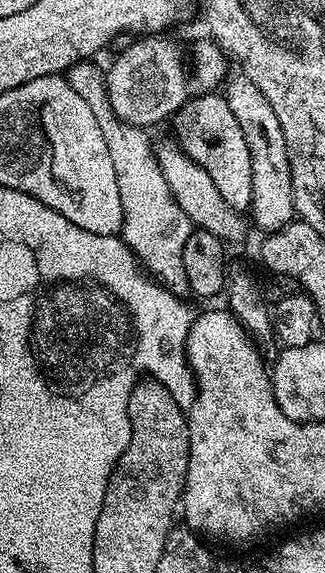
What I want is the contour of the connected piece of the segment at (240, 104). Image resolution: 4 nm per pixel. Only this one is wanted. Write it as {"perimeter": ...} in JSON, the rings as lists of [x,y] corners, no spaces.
{"perimeter":[[[237,74],[232,81],[227,81],[222,95],[238,118],[238,126],[242,126],[242,138],[246,138],[246,146],[250,150],[252,163],[252,202],[250,213],[252,220],[261,228],[261,233],[269,234],[286,227],[296,216],[294,194],[292,193],[292,171],[286,154],[286,138],[282,138],[282,126],[278,123],[278,114],[274,114],[274,106],[266,100],[266,94],[258,90],[258,86],[248,76]]]}

